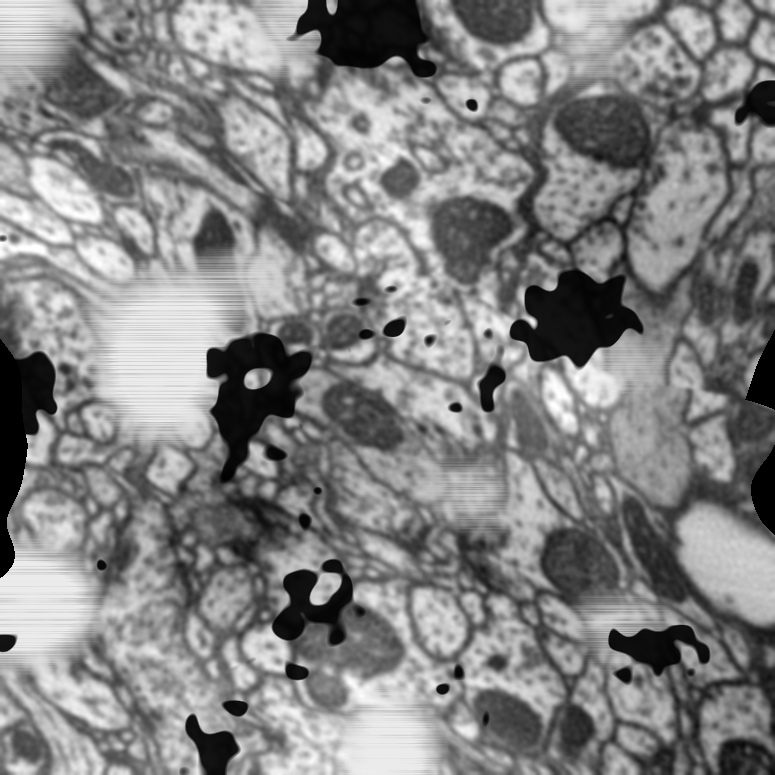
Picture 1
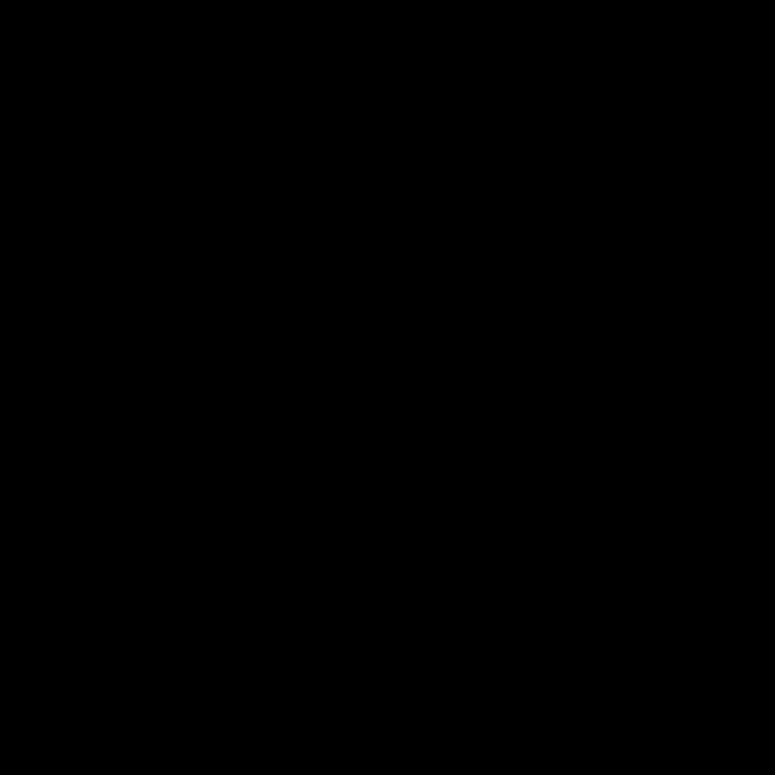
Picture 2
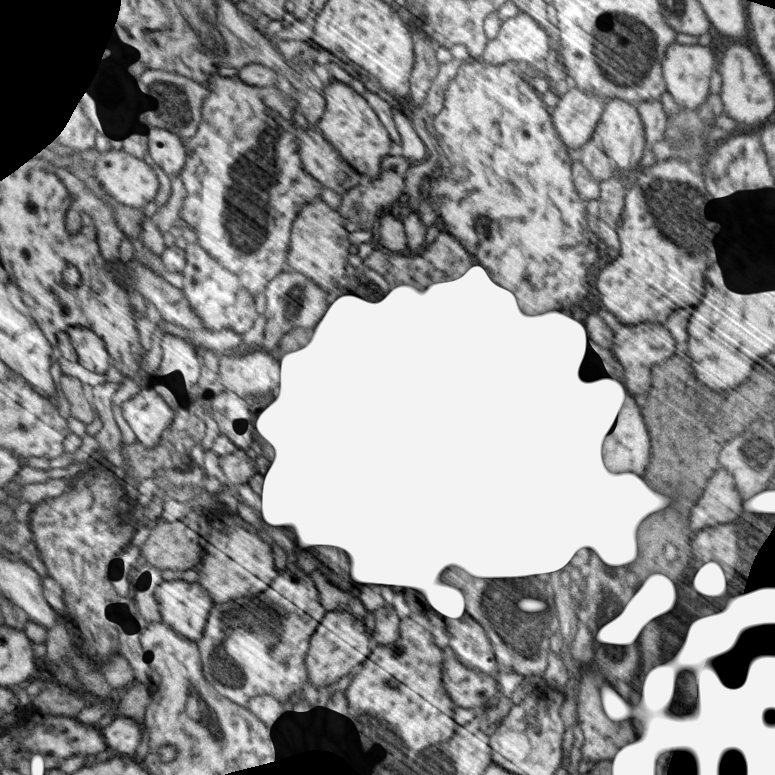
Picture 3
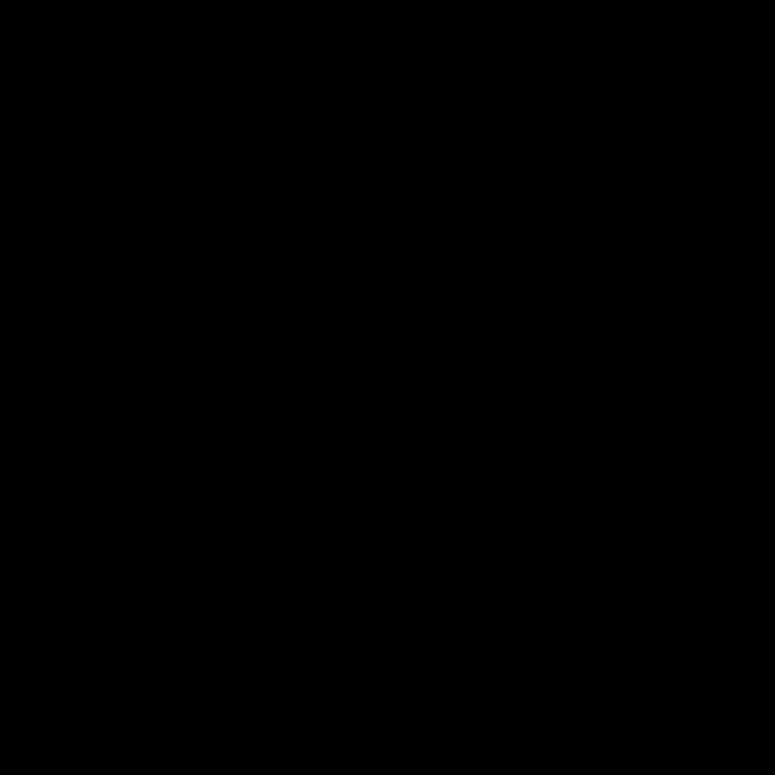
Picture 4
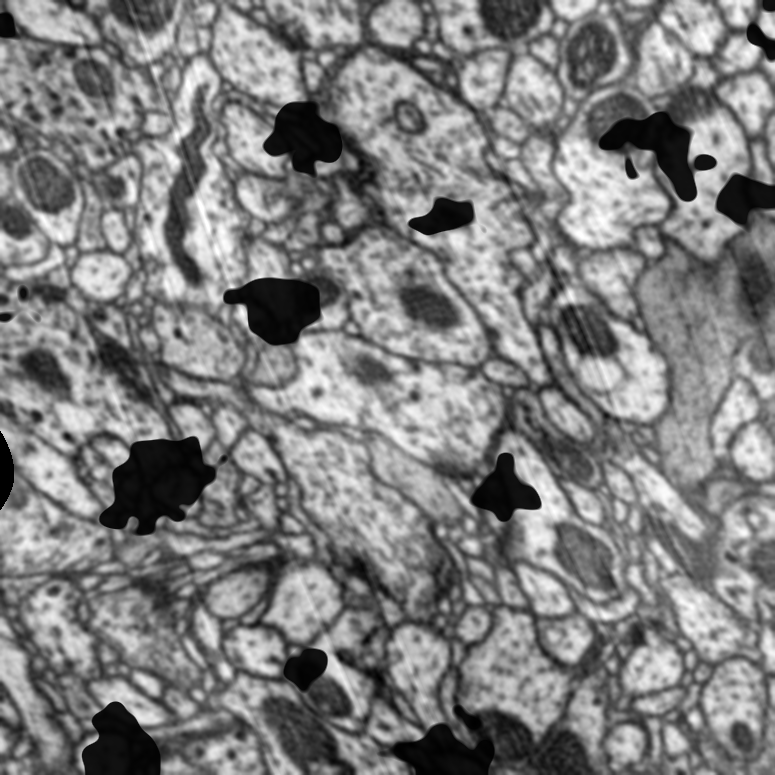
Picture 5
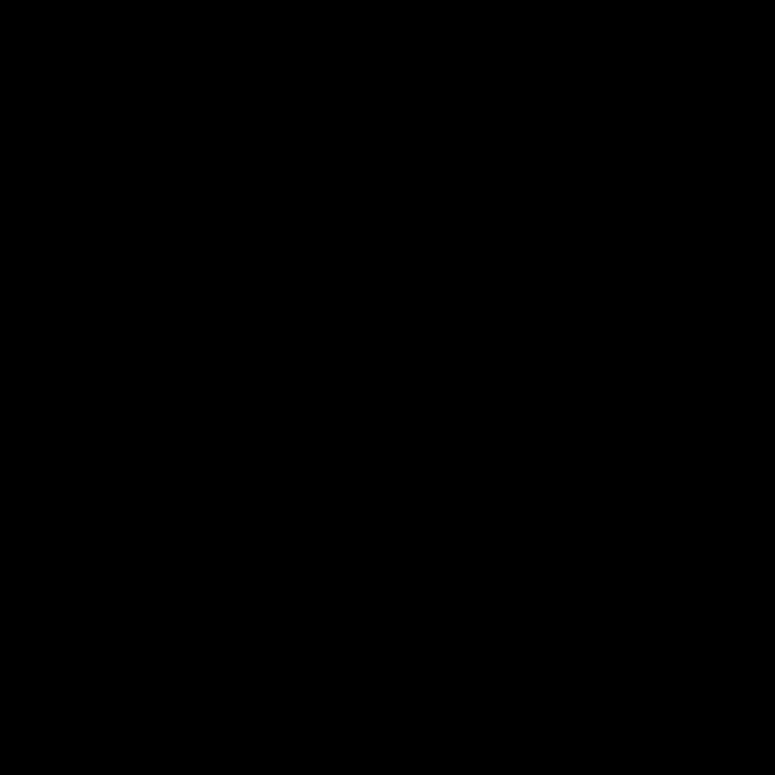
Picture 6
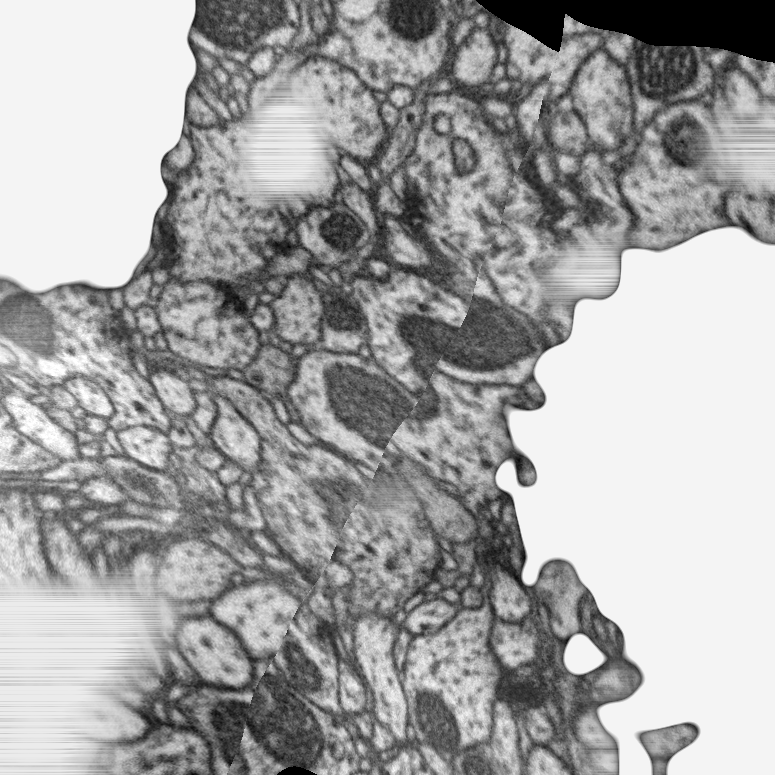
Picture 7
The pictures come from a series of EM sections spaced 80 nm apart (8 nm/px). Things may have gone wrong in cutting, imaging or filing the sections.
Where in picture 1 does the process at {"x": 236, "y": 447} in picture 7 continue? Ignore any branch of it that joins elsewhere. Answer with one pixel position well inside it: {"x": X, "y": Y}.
{"x": 257, "y": 455}

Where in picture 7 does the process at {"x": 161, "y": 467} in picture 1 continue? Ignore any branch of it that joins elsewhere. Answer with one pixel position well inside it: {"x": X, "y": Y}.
{"x": 147, "y": 446}

